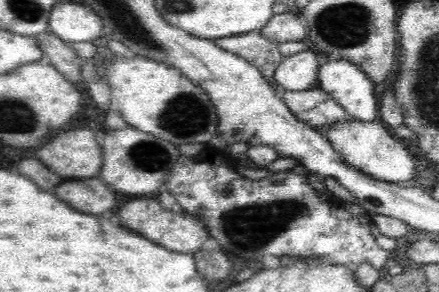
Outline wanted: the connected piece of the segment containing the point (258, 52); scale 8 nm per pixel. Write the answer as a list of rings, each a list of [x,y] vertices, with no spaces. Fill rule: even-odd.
[[[259,30],[241,34],[240,36],[223,37],[221,40],[213,40],[215,44],[225,51],[234,53],[253,64],[264,74],[264,78],[280,94],[283,89],[277,87],[273,77],[277,65],[281,63],[282,55],[278,50],[277,42],[263,36]]]

